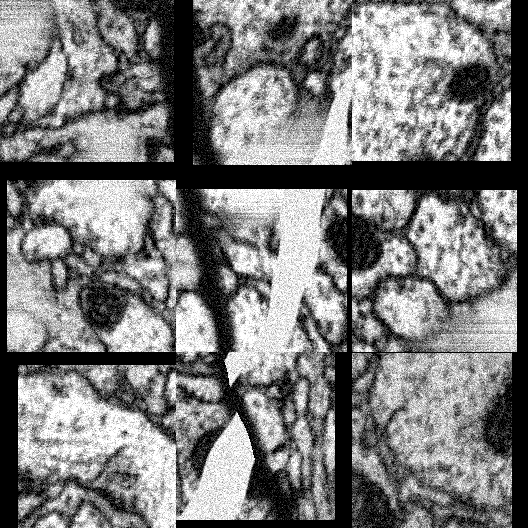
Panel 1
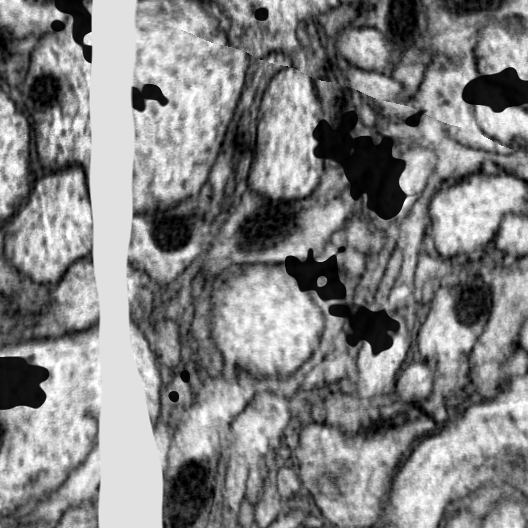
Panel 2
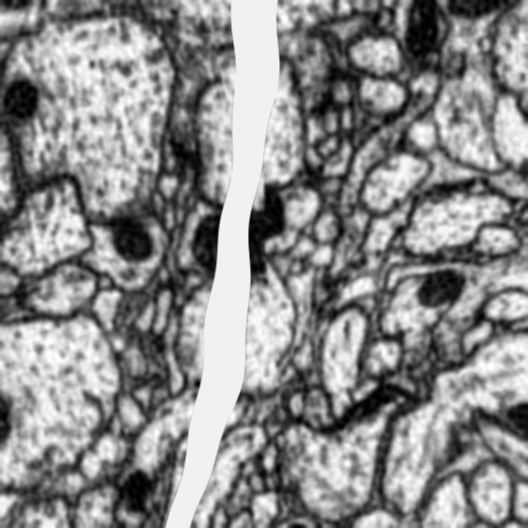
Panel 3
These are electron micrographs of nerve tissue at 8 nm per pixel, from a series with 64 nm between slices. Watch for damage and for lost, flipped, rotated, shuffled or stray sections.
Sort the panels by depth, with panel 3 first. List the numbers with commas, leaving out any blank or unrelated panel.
3, 2, 1

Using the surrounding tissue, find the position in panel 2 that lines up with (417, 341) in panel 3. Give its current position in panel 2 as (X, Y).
(453, 367)

